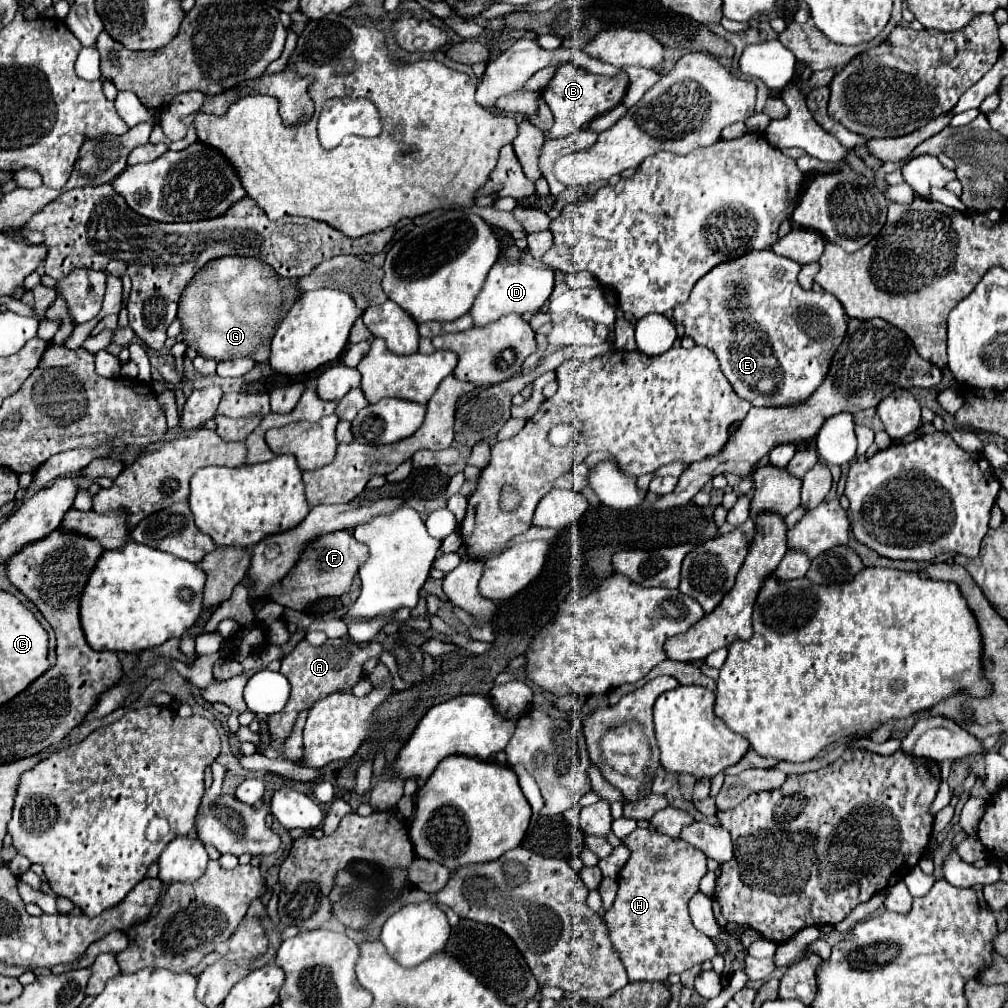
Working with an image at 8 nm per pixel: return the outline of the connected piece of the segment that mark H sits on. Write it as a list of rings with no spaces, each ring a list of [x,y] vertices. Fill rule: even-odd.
[[[635,829],[623,843],[631,849],[631,857],[619,871],[619,891],[603,919],[609,925],[613,947],[621,953],[629,981],[663,981],[671,973],[711,961],[717,953],[715,943],[693,929],[687,913],[687,903],[707,873],[703,851],[699,853],[683,839],[671,839],[653,829]]]

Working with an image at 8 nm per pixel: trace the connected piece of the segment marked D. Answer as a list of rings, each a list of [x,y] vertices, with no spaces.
[[[497,261],[489,275],[487,281],[477,295],[473,307],[471,307],[471,317],[475,325],[489,325],[491,321],[497,321],[499,317],[507,313],[537,313],[543,303],[549,299],[553,291],[553,269],[551,267],[533,267],[525,265],[521,261]]]

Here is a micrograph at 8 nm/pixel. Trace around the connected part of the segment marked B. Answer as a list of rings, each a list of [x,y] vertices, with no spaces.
[[[567,63],[563,67],[557,69],[555,77],[549,81],[549,85],[543,89],[543,99],[549,105],[555,123],[549,129],[547,137],[549,139],[559,139],[559,137],[567,137],[575,131],[579,131],[581,127],[589,125],[595,117],[607,113],[609,109],[617,107],[625,95],[625,89],[629,85],[629,77],[625,73],[619,73],[615,77],[607,77],[607,75],[593,75],[583,67],[577,67],[573,63]]]

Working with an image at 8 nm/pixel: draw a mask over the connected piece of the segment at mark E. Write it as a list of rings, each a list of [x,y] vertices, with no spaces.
[[[771,249],[751,251],[739,259],[715,265],[693,287],[687,303],[675,305],[673,319],[685,327],[685,335],[693,337],[697,345],[709,347],[719,363],[723,375],[729,379],[739,397],[751,405],[791,405],[807,399],[823,381],[829,371],[829,363],[847,329],[847,315],[839,299],[831,293],[805,291],[797,275],[801,265],[775,255]]]

